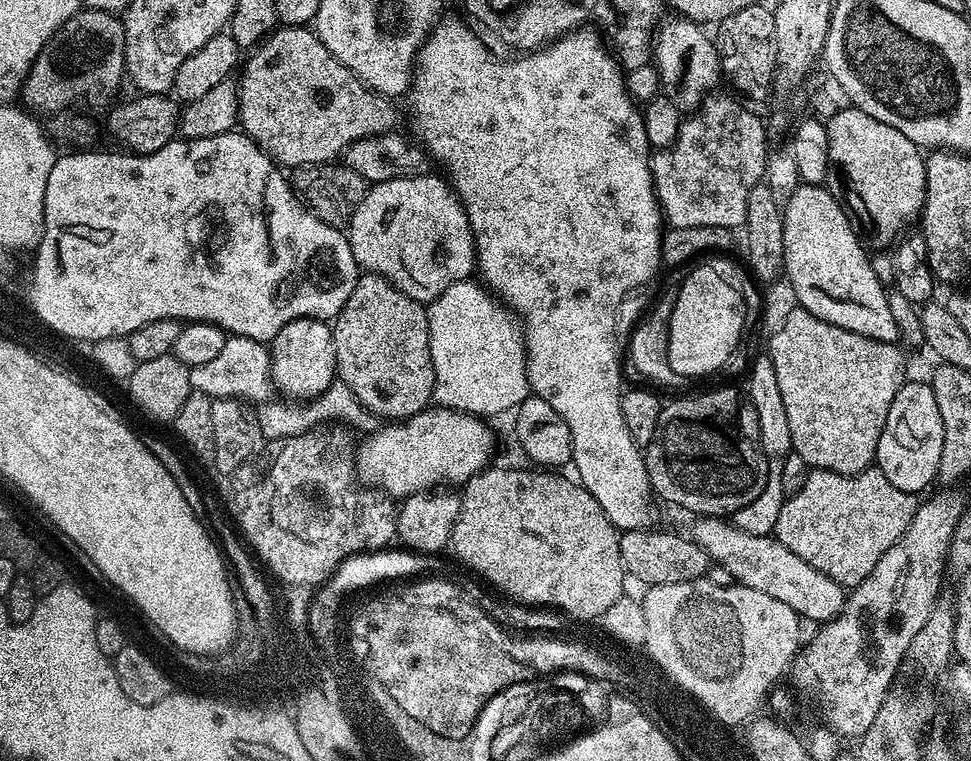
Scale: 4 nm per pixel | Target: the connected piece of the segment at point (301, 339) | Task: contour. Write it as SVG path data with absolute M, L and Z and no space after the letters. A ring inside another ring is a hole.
M295 320L270 341L271 374L275 391L289 401L305 402L323 394L337 379L336 355L331 323L322 320Z

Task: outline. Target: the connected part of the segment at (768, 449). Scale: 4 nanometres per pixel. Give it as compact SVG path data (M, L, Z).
M760 354L760 357L753 362L752 373L748 376L746 396L754 406L754 414L758 414L760 445L764 455L772 463L769 463L768 466L768 481L762 490L762 494L758 494L758 498L754 498L754 502L750 502L750 506L746 506L734 514L734 523L737 528L746 530L746 534L771 536L776 531L778 514L786 499L782 490L782 466L779 461L785 460L793 451L792 439L790 438L790 421L786 419L786 406L782 406L782 390L778 390L778 377L774 375L772 359L768 355Z

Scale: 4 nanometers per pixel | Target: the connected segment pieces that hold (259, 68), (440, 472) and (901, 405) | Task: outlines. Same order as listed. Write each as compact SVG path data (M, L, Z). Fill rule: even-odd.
M280 26L271 36L267 37L255 49L256 52L243 65L242 71L238 76L238 87L240 90L240 123L239 127L242 129L244 135L251 140L256 141L256 145L262 149L267 156L271 156L277 164L283 166L288 170L295 170L298 168L307 168L309 164L331 164L339 161L344 155L344 151L350 147L354 142L364 140L367 136L382 136L393 131L392 128L396 124L396 108L391 99L386 96L379 96L377 92L372 91L371 88L357 78L350 69L342 66L342 62L338 62L338 58L334 58L334 54L330 54L330 50L326 50L326 46L318 39L315 31L308 26Z
M429 406L408 420L380 426L376 432L367 433L355 449L356 478L393 498L431 492L441 486L462 486L493 463L496 440L484 424L481 417L468 412Z
M905 382L894 395L878 438L875 467L879 468L898 490L913 494L920 491L937 477L942 458L942 414L938 410L936 395L931 383Z

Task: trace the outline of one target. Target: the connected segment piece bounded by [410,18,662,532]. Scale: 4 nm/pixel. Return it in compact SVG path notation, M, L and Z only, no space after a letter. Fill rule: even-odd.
M441 19L440 23L433 28L424 45L420 47L416 54L416 62L412 73L412 83L410 85L410 97L412 96L412 132L411 135L422 145L425 152L433 161L436 160L445 168L447 179L450 181L455 193L460 197L460 203L464 205L468 221L472 227L474 234L474 242L476 243L476 267L478 276L486 285L489 292L493 296L499 298L505 306L511 308L517 317L522 321L524 329L524 350L528 354L528 387L535 395L541 396L546 402L550 402L550 406L554 406L554 410L558 410L558 414L562 414L562 418L566 422L566 426L570 426L570 438L572 439L572 463L571 467L576 468L579 483L592 495L594 502L598 502L598 506L602 506L602 510L606 514L606 518L610 518L610 522L618 530L629 532L630 530L638 530L639 528L652 528L656 520L656 508L652 505L654 501L654 493L652 484L648 480L648 471L644 465L644 453L641 448L630 438L630 430L626 430L626 422L622 422L622 406L620 398L622 395L622 387L620 388L620 356L616 353L616 307L624 300L624 292L628 292L632 288L632 284L644 284L648 280L648 276L652 276L656 272L656 264L660 259L660 241L662 239L662 217L660 215L660 203L656 200L656 191L652 185L652 152L648 146L646 138L646 126L644 125L644 113L638 107L637 101L633 100L632 95L628 93L628 82L626 79L625 69L620 67L620 61L610 51L609 45L606 43L605 37L601 35L595 27L581 26L568 33L567 36L560 37L559 40L552 41L551 44L539 49L529 51L527 54L520 54L517 60L503 60L500 56L495 56L466 25L460 20Z

